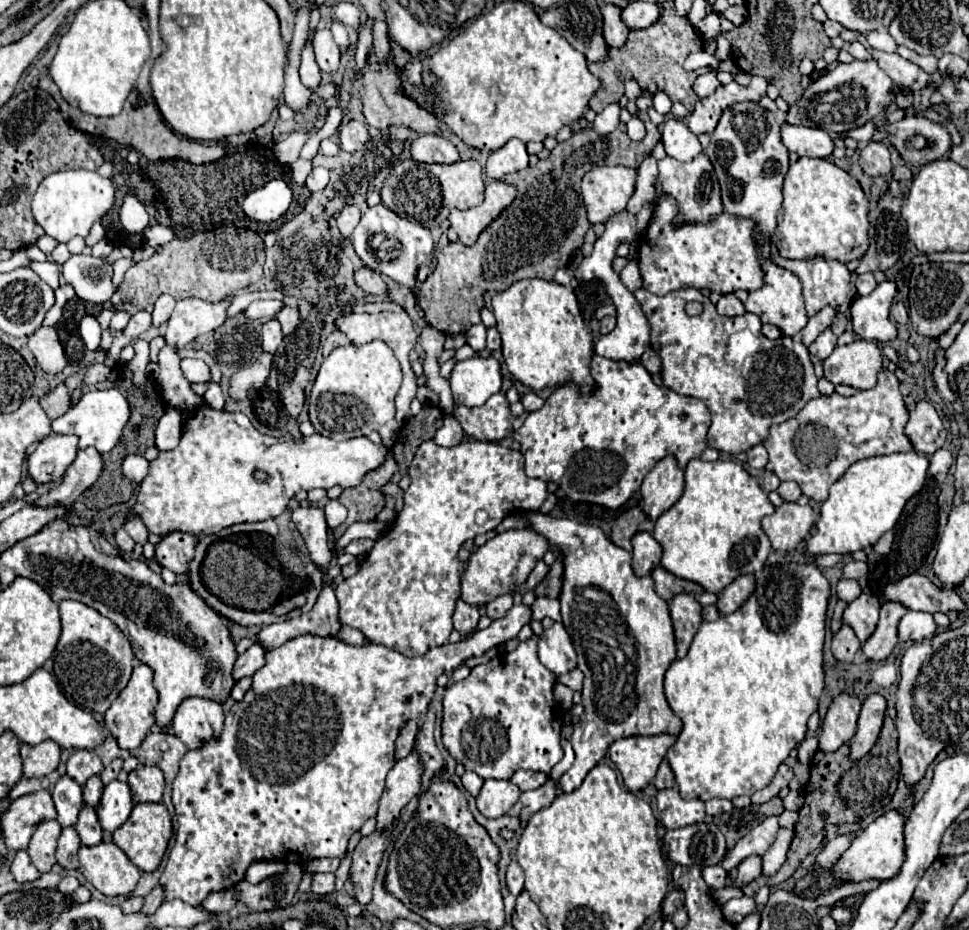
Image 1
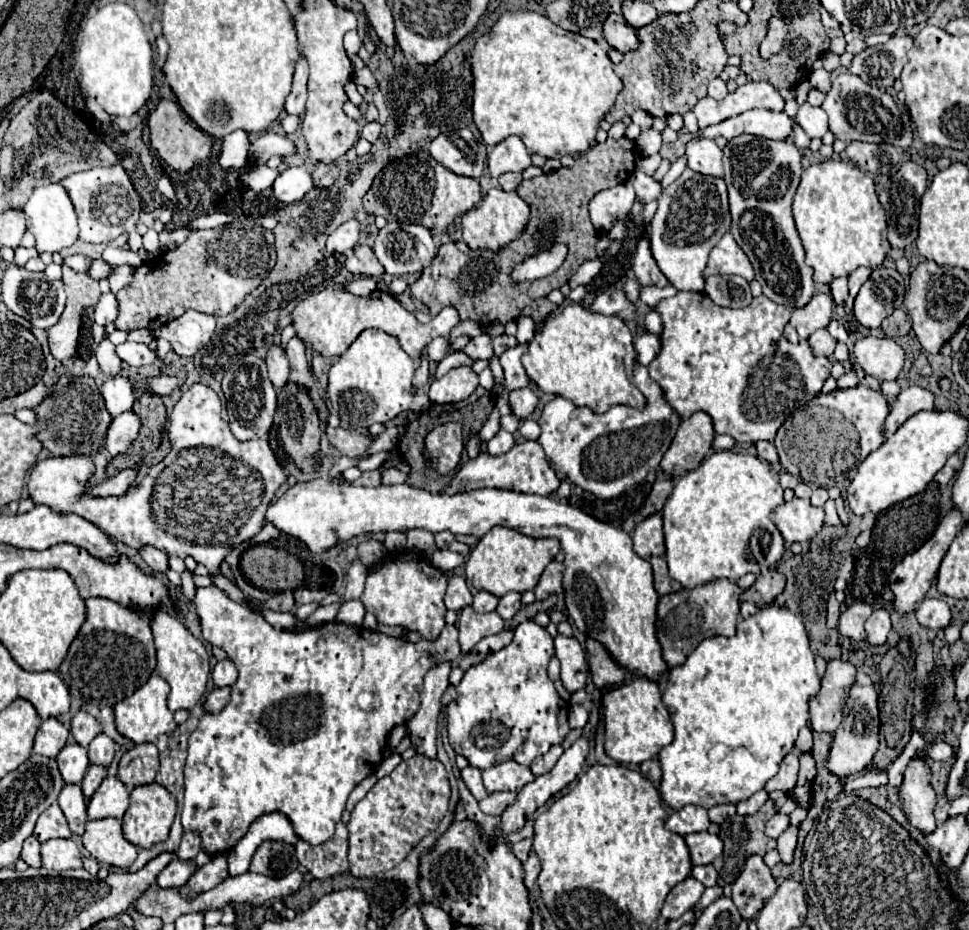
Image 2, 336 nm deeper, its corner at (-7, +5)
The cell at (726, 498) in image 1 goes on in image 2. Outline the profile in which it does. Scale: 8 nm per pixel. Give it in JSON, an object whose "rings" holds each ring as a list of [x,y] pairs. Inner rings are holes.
{"rings":[[[733,450],[712,453],[698,469],[676,481],[664,505],[664,557],[670,577],[692,589],[722,577],[738,581],[746,573],[760,573],[762,567],[778,563],[784,555],[784,539],[768,517],[782,503],[778,471],[770,463]],[[710,493],[726,493],[732,503],[710,505]],[[752,535],[754,553],[750,551]]]}

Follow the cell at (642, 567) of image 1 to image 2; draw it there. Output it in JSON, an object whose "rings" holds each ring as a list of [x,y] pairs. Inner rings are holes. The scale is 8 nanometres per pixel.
{"rings":[[[654,513],[636,525],[632,535],[634,551],[648,559],[652,555],[664,555],[664,531],[662,531],[662,513]]]}

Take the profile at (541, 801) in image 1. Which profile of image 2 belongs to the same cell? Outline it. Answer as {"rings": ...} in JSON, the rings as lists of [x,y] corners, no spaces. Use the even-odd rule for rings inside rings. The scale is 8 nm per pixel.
{"rings":[[[506,791],[506,793],[490,793],[488,797],[484,797],[480,801],[480,809],[486,813],[486,815],[500,815],[508,805],[514,803],[514,797],[516,793],[512,791]]]}

